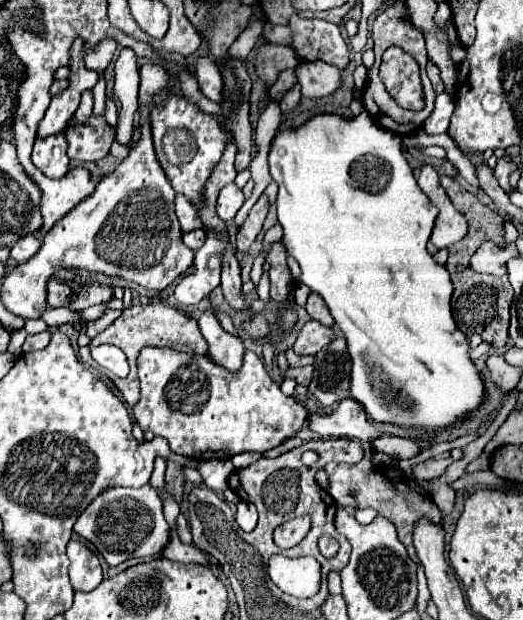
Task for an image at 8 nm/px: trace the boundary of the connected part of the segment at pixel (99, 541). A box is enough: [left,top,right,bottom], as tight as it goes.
[74,483,170,567]

